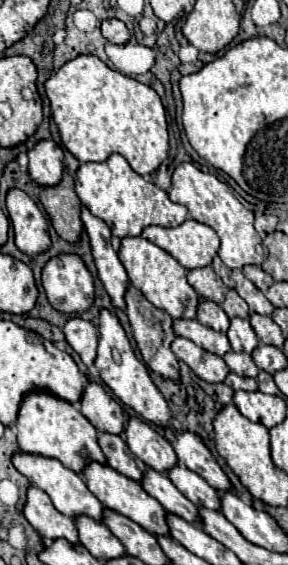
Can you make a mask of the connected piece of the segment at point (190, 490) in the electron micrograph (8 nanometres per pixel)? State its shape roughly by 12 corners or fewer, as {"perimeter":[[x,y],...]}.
{"perimeter":[[178,463],[168,477],[196,507],[220,509],[218,491]]}

